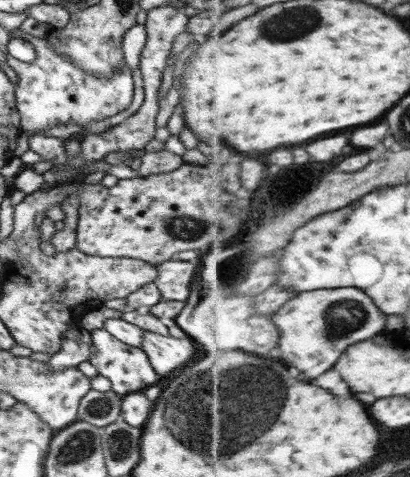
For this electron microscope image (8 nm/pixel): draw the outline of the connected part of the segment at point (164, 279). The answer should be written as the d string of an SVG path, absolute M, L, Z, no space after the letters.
M174 259L156 265L157 277L154 284L163 299L186 301L191 291L191 280L197 273L198 265L189 261Z

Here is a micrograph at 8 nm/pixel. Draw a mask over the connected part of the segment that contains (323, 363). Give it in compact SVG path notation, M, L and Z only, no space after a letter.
M358 287L322 289L298 293L282 310L274 314L280 327L282 358L306 370L310 378L320 378L338 364L346 348L384 333L386 314L375 299Z

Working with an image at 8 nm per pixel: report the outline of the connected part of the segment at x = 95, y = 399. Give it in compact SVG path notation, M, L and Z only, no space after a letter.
M90 389L80 401L77 416L81 421L97 427L108 426L121 414L122 399L112 389L106 392Z

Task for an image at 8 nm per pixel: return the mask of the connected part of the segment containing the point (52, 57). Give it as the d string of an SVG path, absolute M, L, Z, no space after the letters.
M14 29L9 36L12 39L27 40L36 51L33 62L20 62L10 54L3 57L18 75L15 100L22 131L48 130L57 124L90 124L116 116L132 103L132 98L135 97L134 80L126 63L110 78L100 78L82 72L76 64L72 64L70 57L56 54L56 50L52 50L46 39L35 38L30 34L24 35L20 29Z

